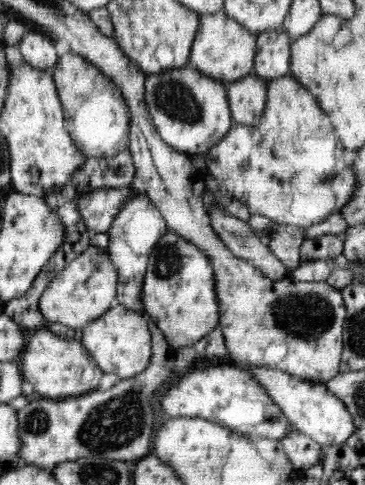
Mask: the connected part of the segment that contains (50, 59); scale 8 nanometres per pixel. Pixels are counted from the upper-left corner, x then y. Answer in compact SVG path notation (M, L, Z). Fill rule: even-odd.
M27 31L18 43L24 62L41 70L52 70L58 61L54 40L38 32Z

